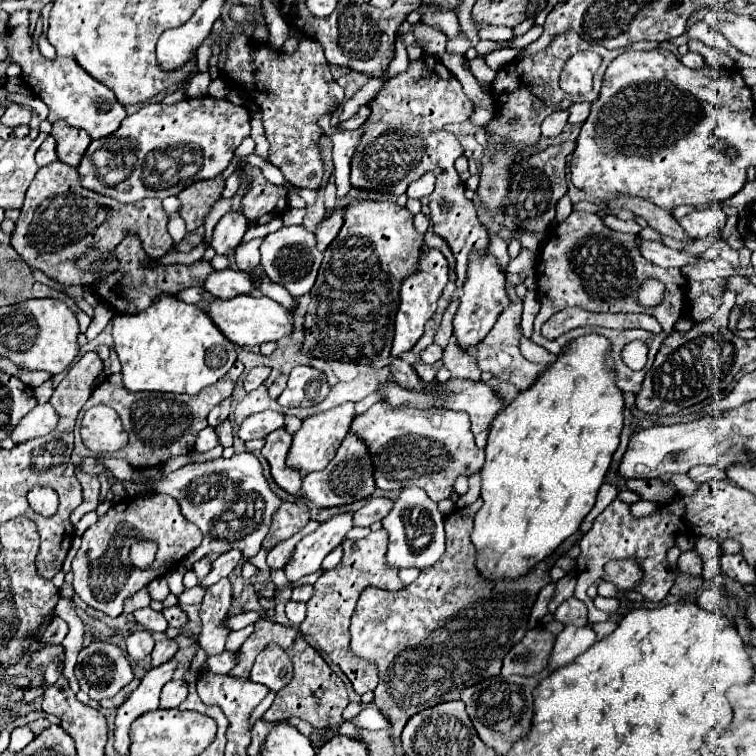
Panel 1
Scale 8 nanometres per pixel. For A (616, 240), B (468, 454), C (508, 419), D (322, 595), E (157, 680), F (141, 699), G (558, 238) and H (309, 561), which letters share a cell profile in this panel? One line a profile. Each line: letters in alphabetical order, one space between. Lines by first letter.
A G
B
C
D
E F
H

